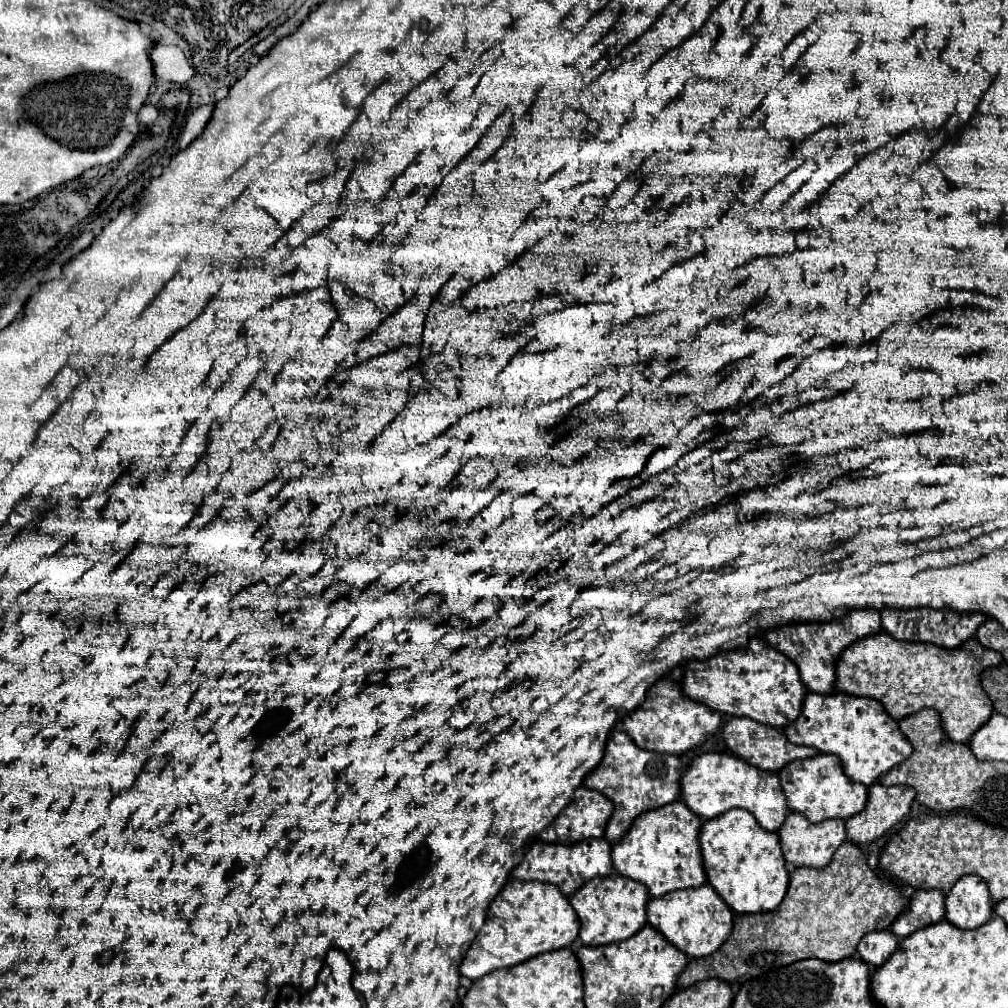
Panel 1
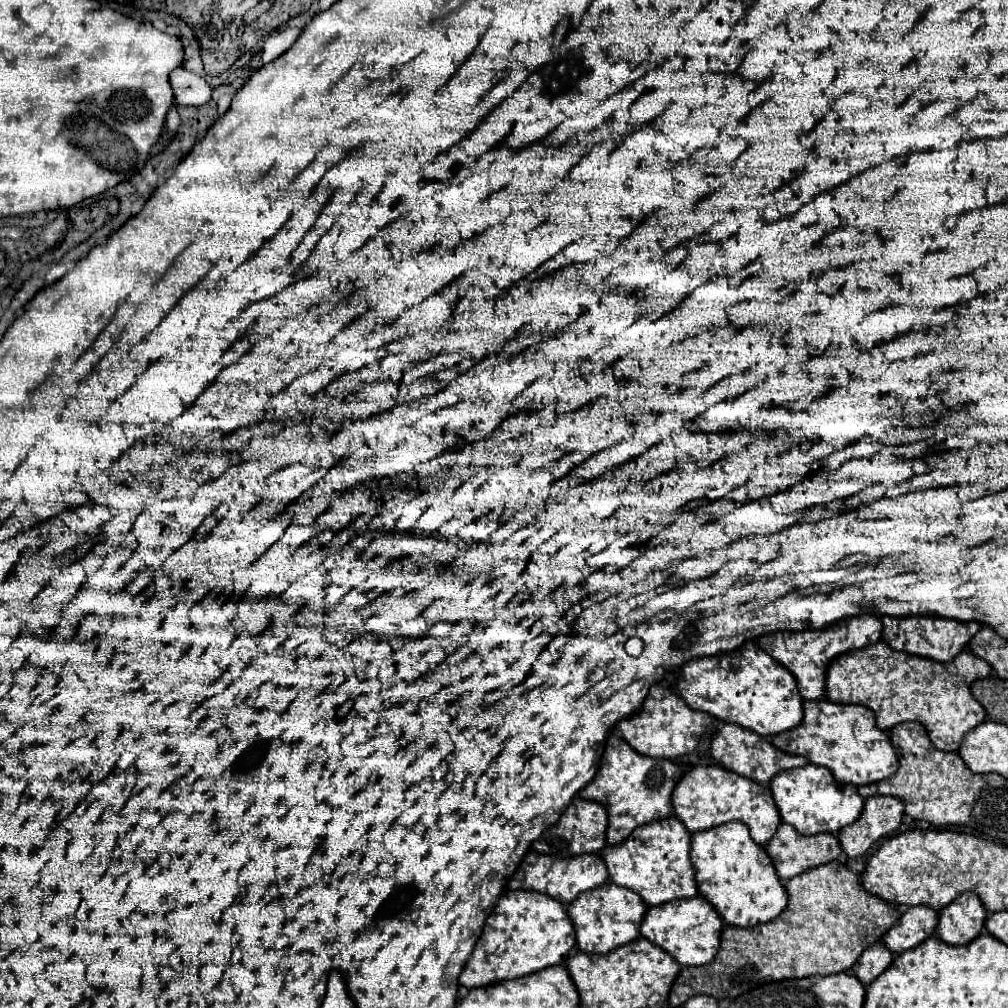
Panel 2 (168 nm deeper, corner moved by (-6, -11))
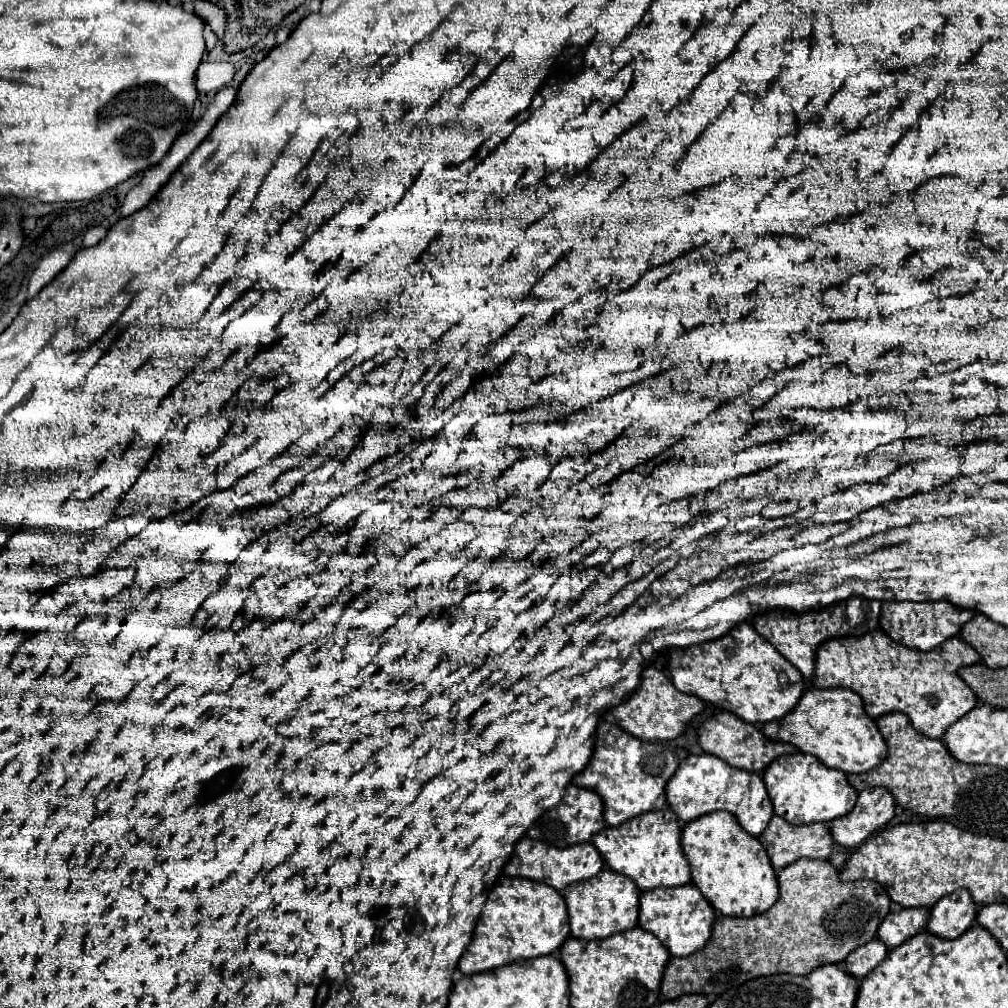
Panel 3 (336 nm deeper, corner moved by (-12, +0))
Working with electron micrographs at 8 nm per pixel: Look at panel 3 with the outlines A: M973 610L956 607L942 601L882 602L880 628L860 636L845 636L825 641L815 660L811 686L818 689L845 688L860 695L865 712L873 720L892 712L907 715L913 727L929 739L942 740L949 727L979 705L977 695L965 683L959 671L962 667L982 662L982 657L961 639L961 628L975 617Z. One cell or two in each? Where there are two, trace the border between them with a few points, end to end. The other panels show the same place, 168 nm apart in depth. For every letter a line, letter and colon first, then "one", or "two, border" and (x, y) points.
A: two, border (880, 627), (890, 638), (897, 642), (922, 650), (934, 648), (952, 636), (959, 636)

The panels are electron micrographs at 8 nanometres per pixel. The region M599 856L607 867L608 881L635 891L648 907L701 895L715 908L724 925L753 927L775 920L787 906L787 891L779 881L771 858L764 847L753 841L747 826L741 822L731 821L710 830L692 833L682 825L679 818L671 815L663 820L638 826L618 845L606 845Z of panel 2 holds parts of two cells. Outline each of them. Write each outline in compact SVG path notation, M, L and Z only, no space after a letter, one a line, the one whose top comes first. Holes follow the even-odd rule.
M674 815L638 826L623 842L614 846L606 845L599 852L607 867L608 881L635 891L648 907L697 896L695 869L689 859L691 836L692 832Z
M731 821L692 833L689 859L695 869L698 895L715 908L724 925L753 927L775 920L787 906L787 891L779 881L764 847L753 841L747 826Z

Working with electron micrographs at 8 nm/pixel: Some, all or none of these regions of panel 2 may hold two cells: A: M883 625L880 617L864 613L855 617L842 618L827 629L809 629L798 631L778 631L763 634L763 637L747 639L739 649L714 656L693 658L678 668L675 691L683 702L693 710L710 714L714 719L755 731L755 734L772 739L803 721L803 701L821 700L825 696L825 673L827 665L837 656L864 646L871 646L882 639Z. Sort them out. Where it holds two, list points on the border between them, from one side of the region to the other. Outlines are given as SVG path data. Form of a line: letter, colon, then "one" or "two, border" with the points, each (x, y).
A: two, border (757, 640), (763, 649), (790, 671), (796, 682), (798, 693), (804, 699)

